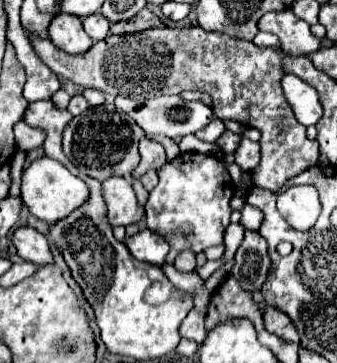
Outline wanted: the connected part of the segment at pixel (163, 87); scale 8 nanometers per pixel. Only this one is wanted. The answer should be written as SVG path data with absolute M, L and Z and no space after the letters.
M189 26L189 28L153 28L153 30L143 30L135 34L123 34L123 36L109 36L101 42L97 42L89 54L83 56L69 56L49 38L29 38L33 48L39 52L41 60L61 78L67 78L75 84L81 84L85 88L99 88L105 94L113 96L125 96L131 100L137 98L157 98L163 94L181 94L185 90L201 90L207 92L215 104L215 116L219 120L235 120L241 122L247 128L257 128L261 132L261 162L259 166L251 172L253 184L259 188L267 188L277 192L283 188L283 184L301 174L303 170L311 168L319 160L319 144L311 142L305 134L305 126L297 122L291 104L285 100L283 90L281 90L281 78L283 78L283 60L289 56L281 48L259 48L253 42L239 40L239 38L229 38L225 34L217 32L207 32L199 26Z

